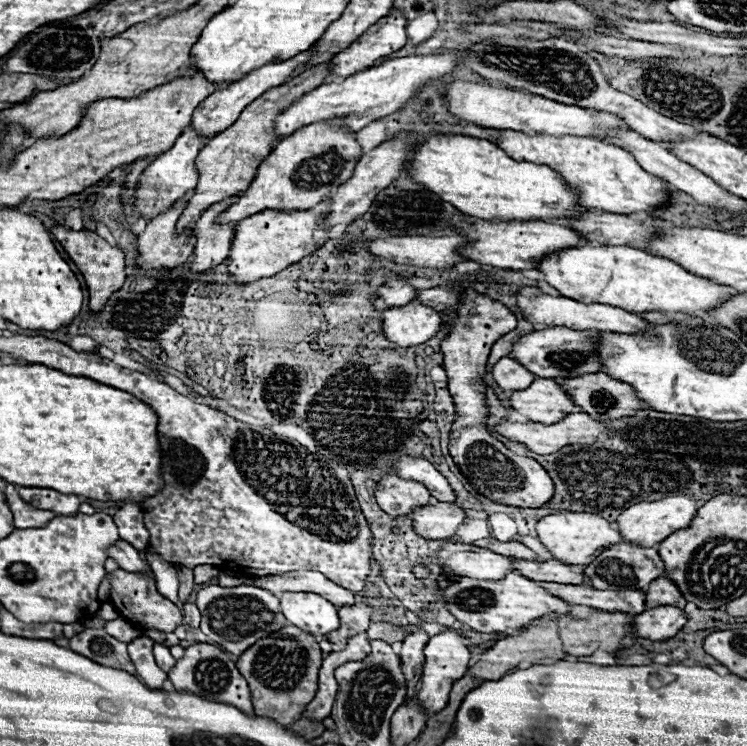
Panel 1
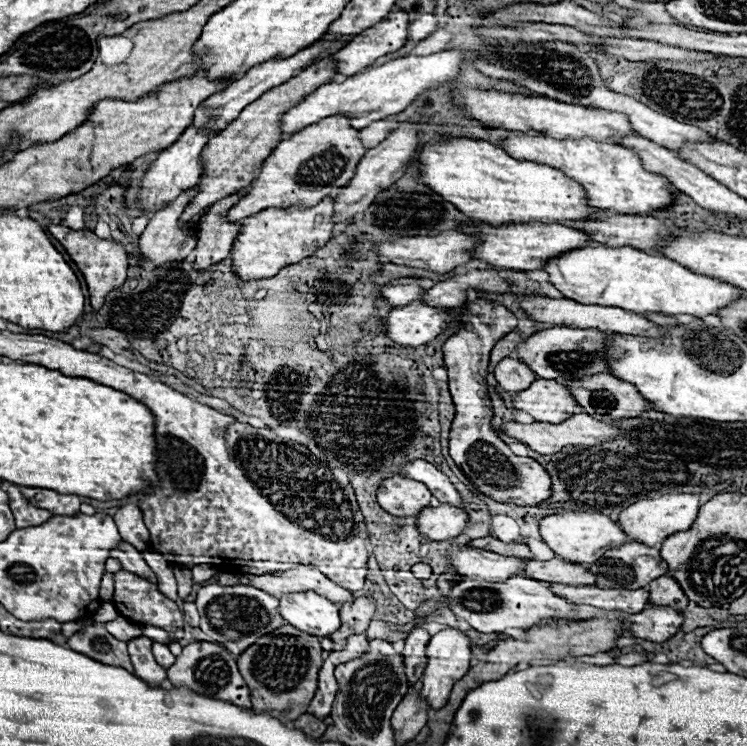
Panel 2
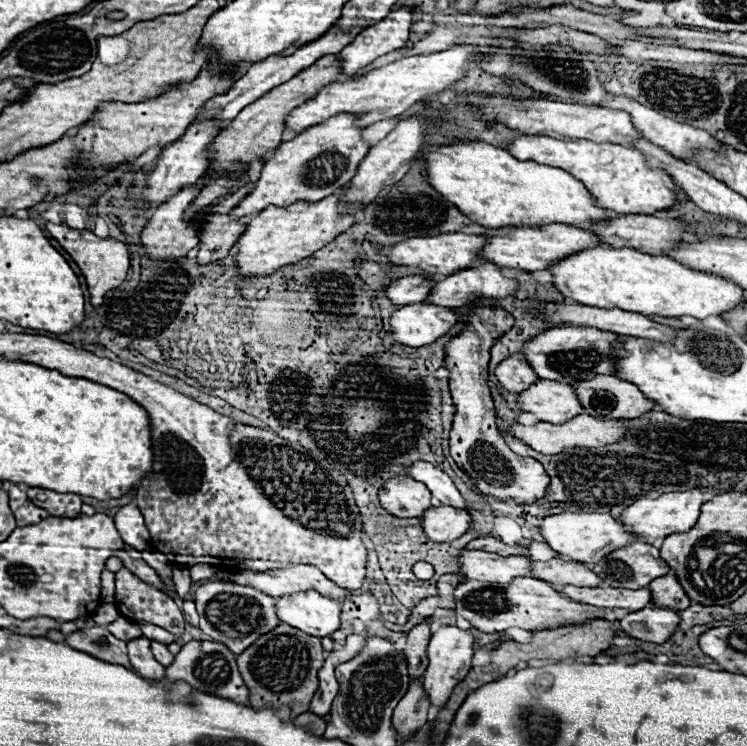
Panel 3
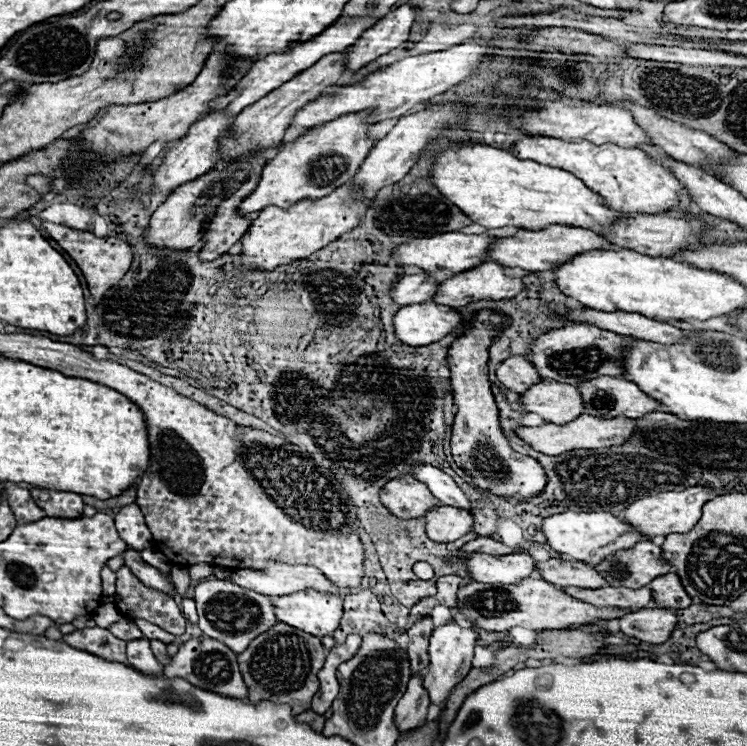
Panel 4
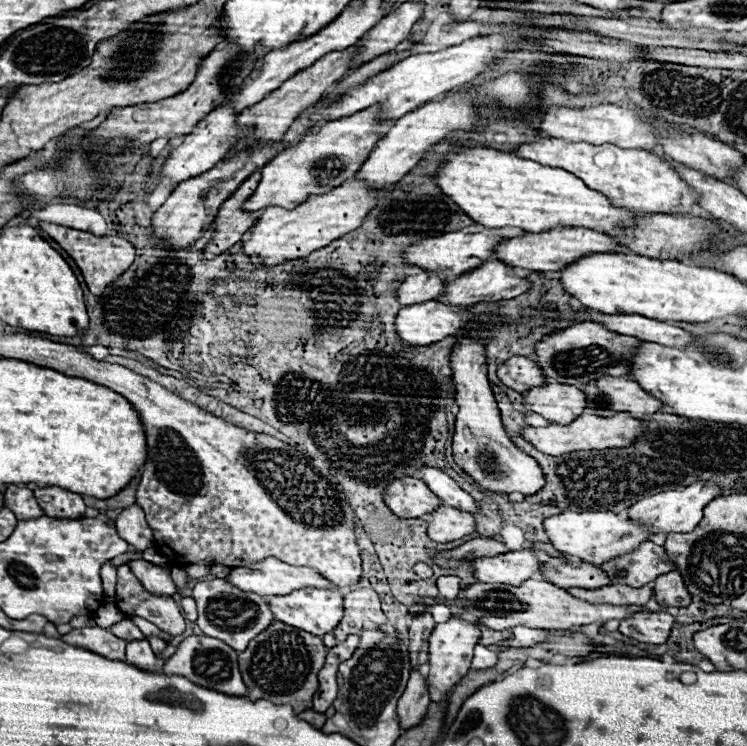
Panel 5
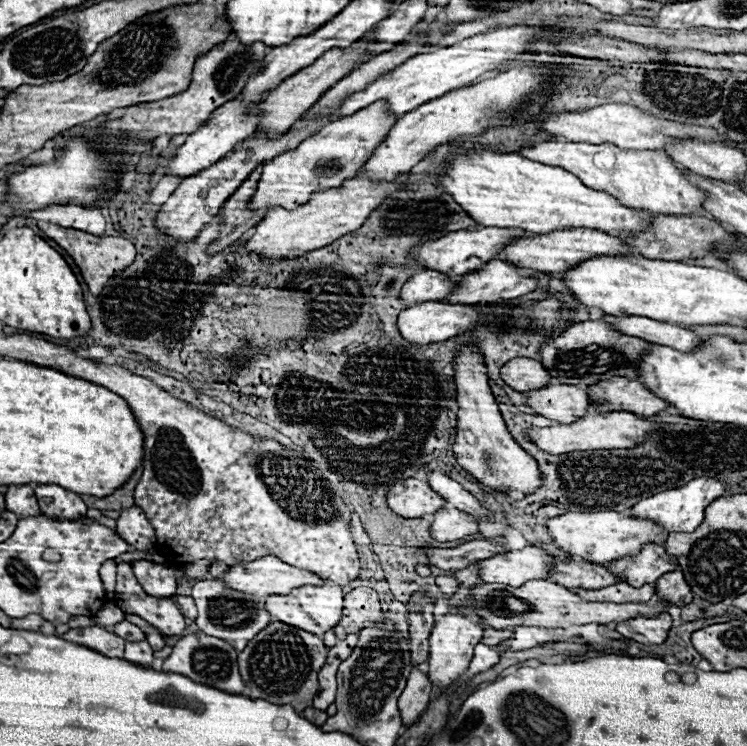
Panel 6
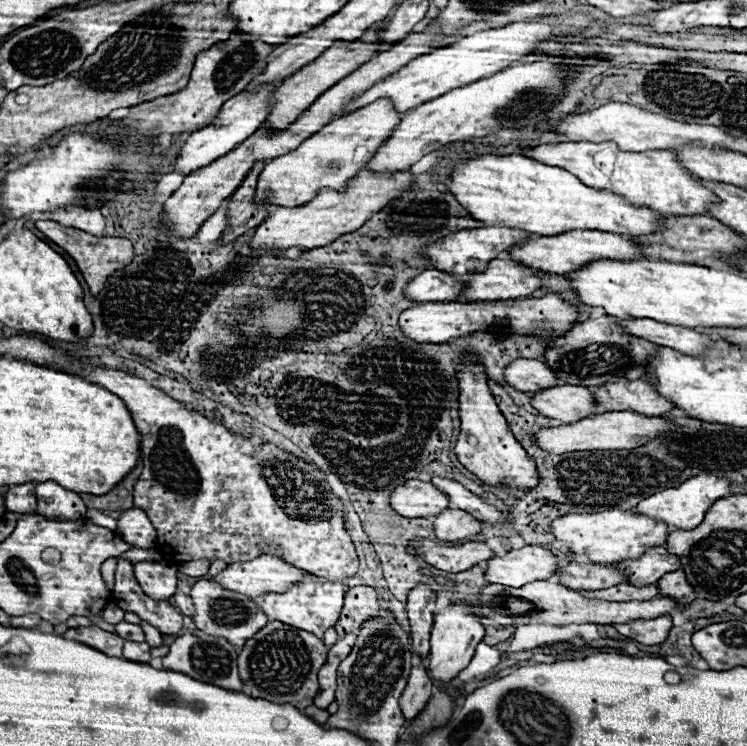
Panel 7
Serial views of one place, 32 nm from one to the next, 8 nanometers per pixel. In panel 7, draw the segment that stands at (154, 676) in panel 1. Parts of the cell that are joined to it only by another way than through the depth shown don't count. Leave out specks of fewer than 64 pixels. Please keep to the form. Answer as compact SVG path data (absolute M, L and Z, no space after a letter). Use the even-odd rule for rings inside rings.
M126 642L123 648L123 658L136 660L136 662L150 662L150 646L146 642Z

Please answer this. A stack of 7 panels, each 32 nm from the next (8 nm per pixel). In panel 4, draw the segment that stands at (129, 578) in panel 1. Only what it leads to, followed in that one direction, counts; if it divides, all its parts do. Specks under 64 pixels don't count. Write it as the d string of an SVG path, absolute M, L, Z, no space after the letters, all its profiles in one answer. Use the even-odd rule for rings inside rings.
M122 566L116 580L116 606L126 618L144 618L170 634L182 634L186 618L170 594L146 588L130 568Z

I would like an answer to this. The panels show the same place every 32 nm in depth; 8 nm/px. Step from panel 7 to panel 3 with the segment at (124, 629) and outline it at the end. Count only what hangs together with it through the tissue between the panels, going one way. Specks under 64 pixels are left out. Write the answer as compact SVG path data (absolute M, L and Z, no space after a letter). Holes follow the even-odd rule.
M118 618L116 622L108 624L108 630L110 630L114 636L118 636L120 640L126 640L126 642L142 636L142 632L140 632L138 624L134 624L134 622L126 620L126 618Z

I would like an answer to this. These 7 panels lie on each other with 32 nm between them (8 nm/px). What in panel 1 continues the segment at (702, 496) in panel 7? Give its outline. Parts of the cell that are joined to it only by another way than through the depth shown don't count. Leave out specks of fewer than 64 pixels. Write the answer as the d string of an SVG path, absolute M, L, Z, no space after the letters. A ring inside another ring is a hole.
M666 496L662 500L654 500L654 502L638 502L630 508L626 508L620 516L618 516L618 528L624 536L624 542L630 544L640 544L644 548L656 546L660 544L666 536L674 534L676 530L688 528L690 520L694 520L698 512L698 500L690 498L690 496Z

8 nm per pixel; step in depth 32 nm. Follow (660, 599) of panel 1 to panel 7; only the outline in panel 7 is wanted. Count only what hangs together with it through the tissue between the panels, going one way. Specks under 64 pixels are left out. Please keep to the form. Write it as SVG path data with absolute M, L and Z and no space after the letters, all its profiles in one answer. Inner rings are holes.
M682 570L662 576L662 580L658 580L658 588L660 588L660 596L670 596L678 604L690 604L692 600L696 600L696 592L694 588L690 588Z

